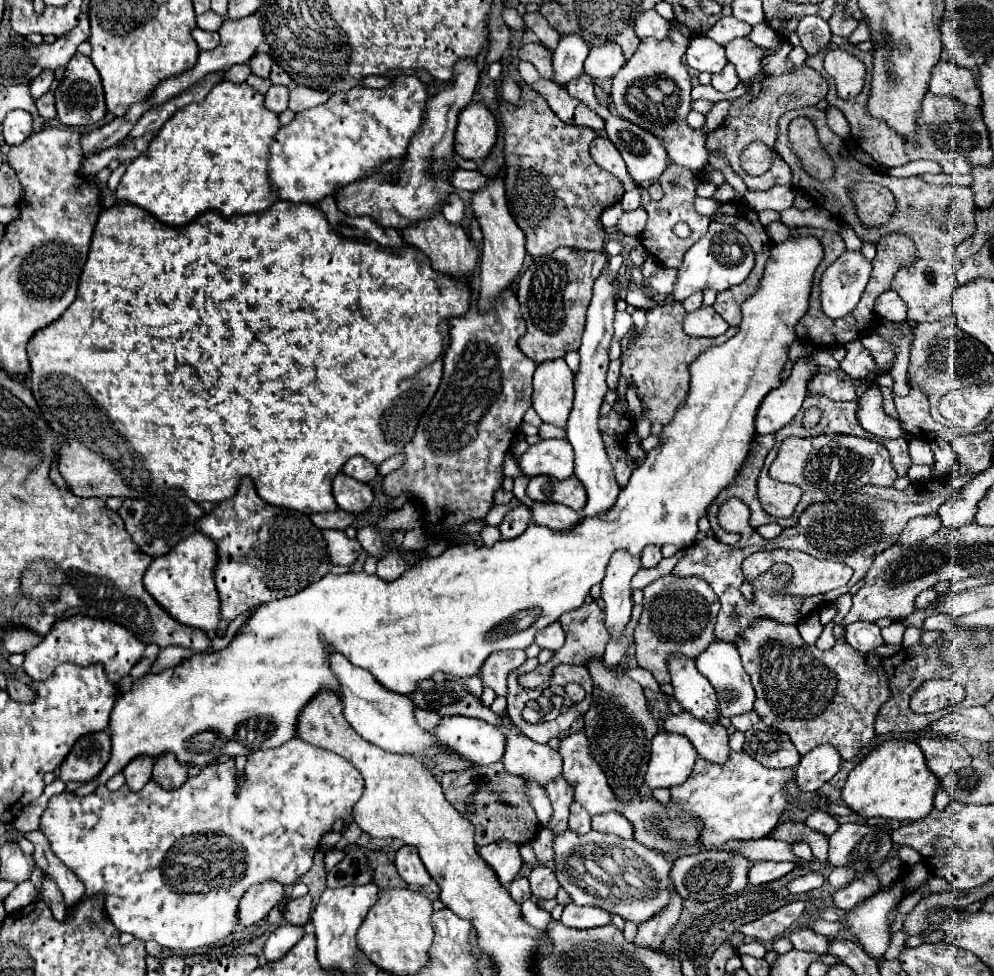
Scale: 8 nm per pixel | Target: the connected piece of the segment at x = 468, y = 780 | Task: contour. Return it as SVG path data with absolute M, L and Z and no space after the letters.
M492 763L488 767L476 765L462 773L446 773L440 777L440 783L448 803L452 803L452 807L474 825L478 847L502 839L522 845L536 837L540 823L536 821L536 813L524 797L524 781L518 775L504 771L502 763Z

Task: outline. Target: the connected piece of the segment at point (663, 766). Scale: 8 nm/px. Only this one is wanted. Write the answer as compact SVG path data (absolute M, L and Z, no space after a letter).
M656 733L652 739L652 755L646 771L646 783L654 787L672 787L680 785L692 773L692 767L698 759L694 745L678 733Z

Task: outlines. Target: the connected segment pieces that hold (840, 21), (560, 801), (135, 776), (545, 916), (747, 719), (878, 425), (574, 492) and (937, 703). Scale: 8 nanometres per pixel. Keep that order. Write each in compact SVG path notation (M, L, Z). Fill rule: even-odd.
M842 9L836 11L836 13L828 19L828 23L830 23L832 33L834 33L834 35L842 35L842 37L850 37L850 35L854 33L854 29L858 27L858 21L856 21L854 17L846 15Z
M560 775L560 777L556 777L556 781L550 781L546 785L546 791L548 791L548 797L550 797L552 807L554 807L554 817L548 825L548 829L552 833L556 833L556 831L562 833L568 827L568 809L574 801L572 789L570 789L568 781L564 779L564 775Z
M136 757L134 761L130 761L128 767L124 767L124 777L126 777L126 785L132 791L140 791L152 777L152 767L154 767L154 759L152 757Z
M524 901L522 903L522 913L524 913L524 919L530 923L530 925L536 925L538 929L546 929L548 923L552 921L552 915L540 907L536 907L534 901Z
M748 711L748 713L744 713L744 715L732 717L730 721L732 721L732 725L734 725L738 731L748 731L754 723L760 721L760 717L758 717L754 711Z
M870 385L858 399L858 413L856 413L860 425L864 431L878 435L878 437L888 437L888 439L904 438L910 440L912 436L902 431L900 423L892 417L888 417L882 409L882 395L876 385Z
M536 475L530 479L526 495L538 503L562 503L574 511L582 511L586 505L586 489L576 475L562 481L548 475Z
M926 681L920 691L916 691L910 699L910 707L916 713L934 713L938 709L946 709L950 705L956 705L964 699L964 687L962 697L958 697L958 683L952 687L952 681Z

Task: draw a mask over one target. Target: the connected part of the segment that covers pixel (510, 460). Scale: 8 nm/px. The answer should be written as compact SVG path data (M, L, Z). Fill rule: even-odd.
M508 451L508 455L506 455L506 459L504 459L504 475L506 477L520 477L522 475L522 471L520 471L520 467L516 465L516 459L514 459L514 455Z

